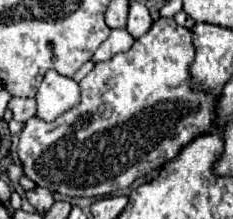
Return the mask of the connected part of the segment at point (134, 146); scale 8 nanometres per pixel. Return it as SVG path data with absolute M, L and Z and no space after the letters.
M159 18L151 30L135 40L131 50L99 62L81 82L79 106L67 110L53 122L31 118L19 136L17 154L23 164L23 176L37 186L45 186L51 192L63 196L105 196L115 190L127 188L133 180L159 170L165 162L173 160L179 150L195 136L211 130L211 118L217 104L217 96L207 92L195 92L191 88L189 64L195 58L191 32L179 26L173 18Z

